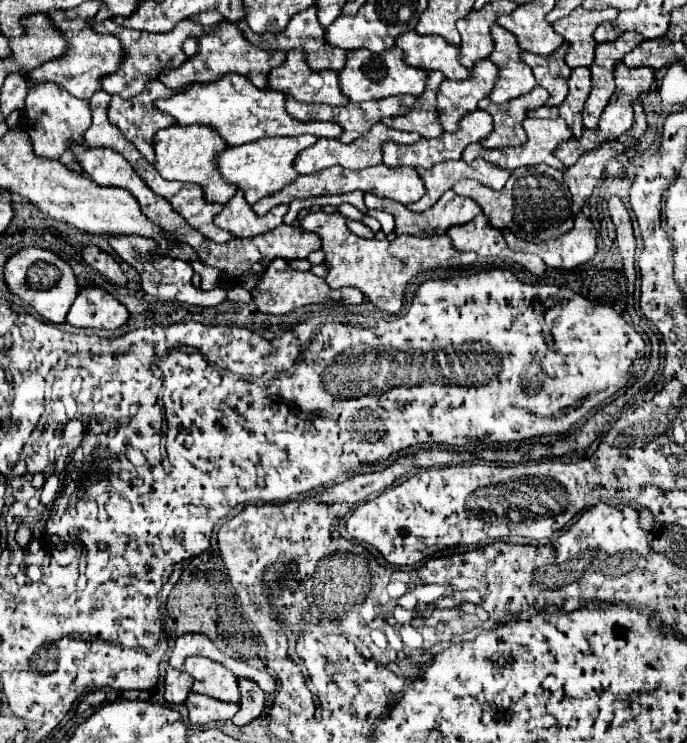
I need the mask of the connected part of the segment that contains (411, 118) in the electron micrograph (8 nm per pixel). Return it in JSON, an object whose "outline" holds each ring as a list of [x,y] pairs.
{"outline":[[[438,71],[430,73],[426,81],[426,89],[422,97],[418,97],[414,109],[404,117],[384,117],[382,123],[394,129],[402,129],[402,131],[416,131],[422,137],[440,137],[444,133],[444,127],[438,121],[436,93],[442,81],[444,81],[442,73]]]}

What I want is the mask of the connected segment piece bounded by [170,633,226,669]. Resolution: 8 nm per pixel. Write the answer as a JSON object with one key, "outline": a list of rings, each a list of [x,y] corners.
{"outline":[[[186,633],[186,635],[180,635],[176,639],[176,645],[174,645],[172,655],[170,655],[170,665],[174,669],[182,669],[184,659],[190,655],[202,655],[202,657],[218,661],[218,655],[226,655],[226,653],[222,653],[206,635]]]}

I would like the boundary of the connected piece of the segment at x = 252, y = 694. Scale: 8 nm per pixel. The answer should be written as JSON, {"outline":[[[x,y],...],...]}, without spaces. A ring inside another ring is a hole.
{"outline":[[[238,679],[238,687],[240,687],[240,709],[232,717],[232,723],[244,727],[262,715],[266,705],[266,693],[248,679]]]}

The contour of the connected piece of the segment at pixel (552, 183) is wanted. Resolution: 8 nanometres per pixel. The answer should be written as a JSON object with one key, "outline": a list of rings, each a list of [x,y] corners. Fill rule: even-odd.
{"outline":[[[546,165],[522,167],[512,171],[502,191],[490,191],[486,187],[482,189],[480,187],[482,185],[478,185],[476,181],[462,181],[454,187],[454,191],[458,195],[474,197],[484,209],[488,223],[496,229],[510,229],[518,239],[530,243],[544,243],[572,229],[572,221],[574,221],[572,199],[570,199],[570,191],[566,189],[562,171],[556,171],[552,167],[546,169]]]}

